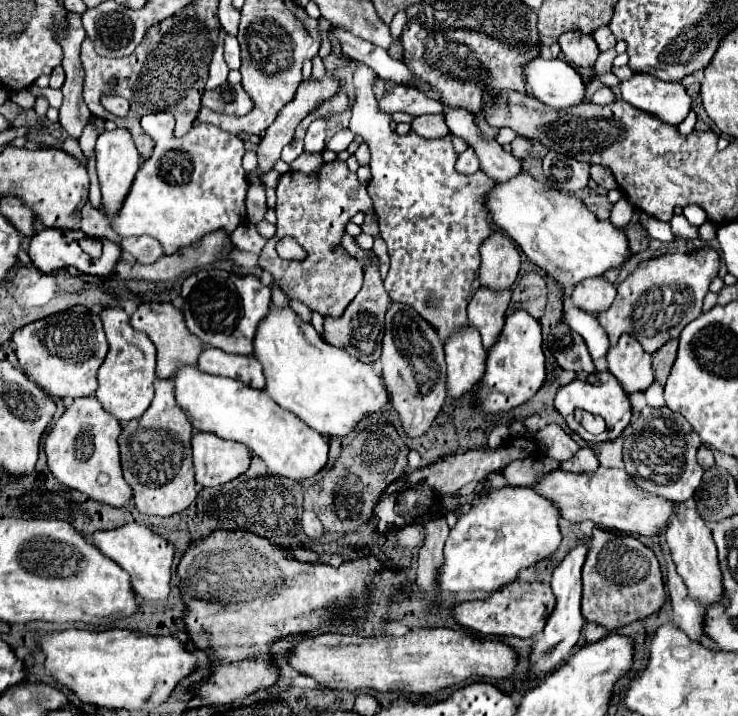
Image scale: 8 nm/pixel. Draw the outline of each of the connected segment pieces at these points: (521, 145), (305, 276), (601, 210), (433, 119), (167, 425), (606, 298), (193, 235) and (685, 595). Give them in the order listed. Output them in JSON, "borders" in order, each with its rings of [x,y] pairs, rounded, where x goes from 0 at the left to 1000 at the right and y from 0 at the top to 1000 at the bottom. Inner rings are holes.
{"borders":[[[[701,190],[695,198],[692,198],[692,215],[698,218],[698,221],[703,221],[703,223],[709,223],[709,221],[714,221],[717,218],[717,212],[720,212],[720,204],[722,204],[722,198],[717,198],[714,193],[706,193],[706,190]]],[[[440,226],[430,240],[389,240],[381,246],[375,263],[375,327],[362,335],[351,372],[370,385],[370,394],[381,399],[381,405],[405,416],[413,427],[432,436],[435,441],[462,441],[467,427],[484,413],[492,399],[492,366],[484,366],[476,355],[467,355],[462,344],[462,330],[467,327],[467,313],[484,296],[505,296],[505,282],[486,257],[484,243],[470,235],[467,226]],[[383,332],[400,332],[408,346],[416,352],[413,363],[383,363],[373,352],[373,341]]],[[[801,271],[790,279],[790,285],[812,304],[812,307],[825,307],[828,299],[828,282],[822,279],[822,274],[812,274],[812,271]]],[[[573,159],[557,170],[557,179],[573,193],[600,193],[608,187],[598,159]]],[[[210,531],[210,553],[196,578],[167,595],[161,606],[167,668],[180,682],[186,712],[205,721],[232,721],[251,712],[267,693],[259,645],[259,589],[240,567],[234,531]]],[[[817,385],[814,388],[793,388],[787,391],[774,411],[774,422],[801,439],[822,433],[828,422],[833,419],[833,397],[822,394]]],[[[226,156],[199,159],[191,165],[191,176],[210,196],[207,215],[191,226],[159,299],[142,299],[134,288],[134,296],[164,332],[199,327],[218,338],[224,355],[234,355],[297,318],[313,327],[335,307],[332,268],[337,257],[327,232],[332,212],[327,193],[289,173],[264,173],[248,193],[237,193],[237,168]]],[[[907,768],[901,771],[901,788],[904,788],[904,824],[907,824],[907,835],[909,835],[909,846],[912,846],[912,866],[920,872],[920,877],[936,891],[936,894],[947,894],[947,888],[953,885],[953,860],[955,852],[947,841],[939,841],[939,835],[934,835],[934,827],[928,824],[928,816],[923,813],[923,804],[915,796],[915,788],[909,782]]]]}

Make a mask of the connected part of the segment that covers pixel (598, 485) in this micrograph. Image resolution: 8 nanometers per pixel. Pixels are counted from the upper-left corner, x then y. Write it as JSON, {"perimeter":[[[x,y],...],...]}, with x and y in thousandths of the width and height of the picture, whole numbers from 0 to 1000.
{"perimeter":[[[760,654],[736,662],[722,679],[728,690],[749,698],[757,709],[760,723],[771,729],[790,729],[801,726],[809,737],[817,740],[836,740],[844,746],[871,746],[871,749],[890,749],[898,735],[904,732],[907,721],[912,718],[912,701],[877,690],[869,684],[858,668],[847,656],[828,656],[820,654],[820,662],[771,662]]]}

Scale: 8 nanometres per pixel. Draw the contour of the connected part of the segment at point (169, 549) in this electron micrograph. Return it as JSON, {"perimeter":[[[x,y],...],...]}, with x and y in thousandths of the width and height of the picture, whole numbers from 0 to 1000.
{"perimeter":[[[169,732],[156,740],[123,746],[123,760],[137,768],[148,782],[159,785],[178,804],[178,818],[183,832],[194,838],[224,838],[229,832],[232,788],[234,788],[234,760],[213,749],[191,732]]]}

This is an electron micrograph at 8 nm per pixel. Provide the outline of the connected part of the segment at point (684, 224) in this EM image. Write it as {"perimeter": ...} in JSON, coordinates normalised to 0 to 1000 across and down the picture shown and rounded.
{"perimeter":[[[923,299],[923,302],[912,302],[909,304],[909,324],[920,332],[931,332],[931,335],[939,335],[944,332],[944,318],[939,318],[931,304]]]}

